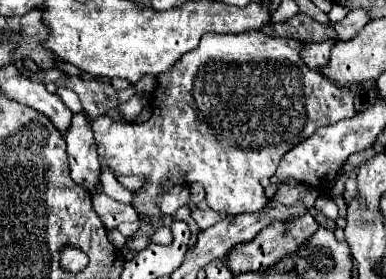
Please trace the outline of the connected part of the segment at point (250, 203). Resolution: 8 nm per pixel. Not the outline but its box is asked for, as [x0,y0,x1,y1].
[93,31,355,251]

